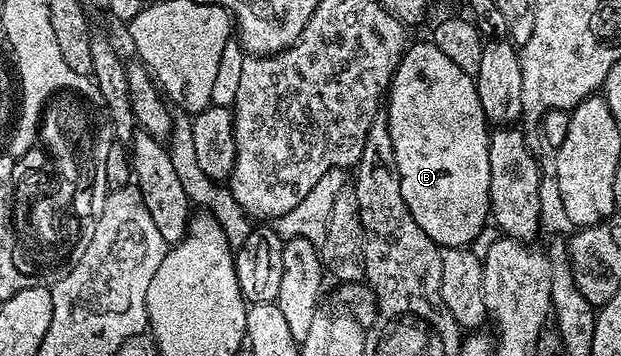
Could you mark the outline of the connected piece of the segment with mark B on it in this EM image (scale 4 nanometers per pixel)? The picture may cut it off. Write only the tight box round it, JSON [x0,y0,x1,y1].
[387,41,491,247]

